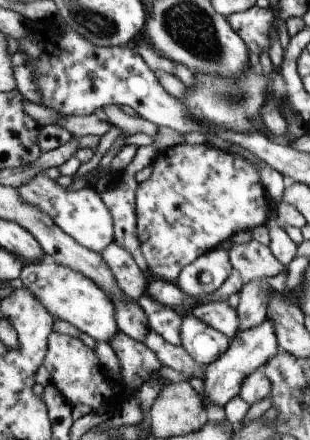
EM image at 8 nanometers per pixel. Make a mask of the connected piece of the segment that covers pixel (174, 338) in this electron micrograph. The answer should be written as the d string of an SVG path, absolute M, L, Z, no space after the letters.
M146 294L139 299L139 302L146 310L148 325L169 344L180 346L180 317L171 308L156 303L156 301Z

